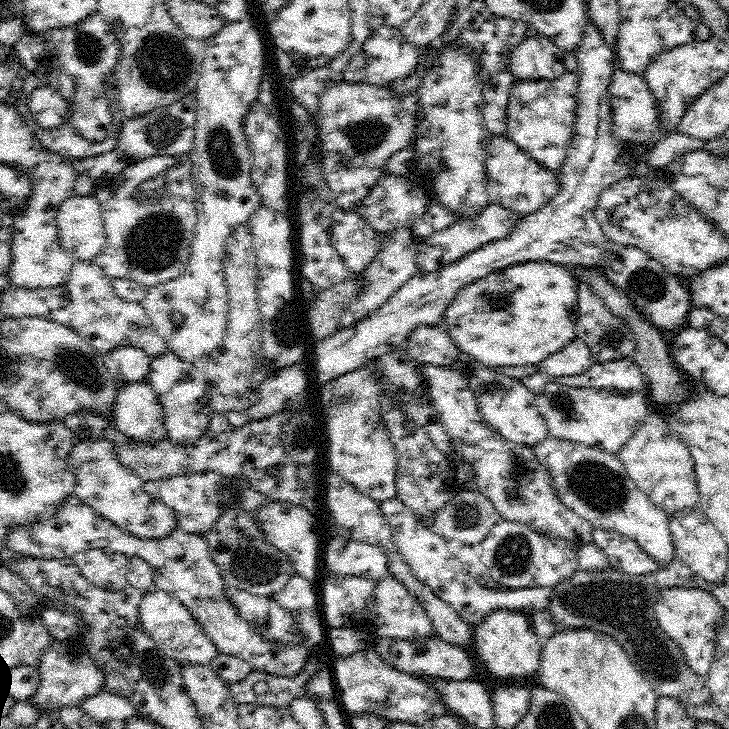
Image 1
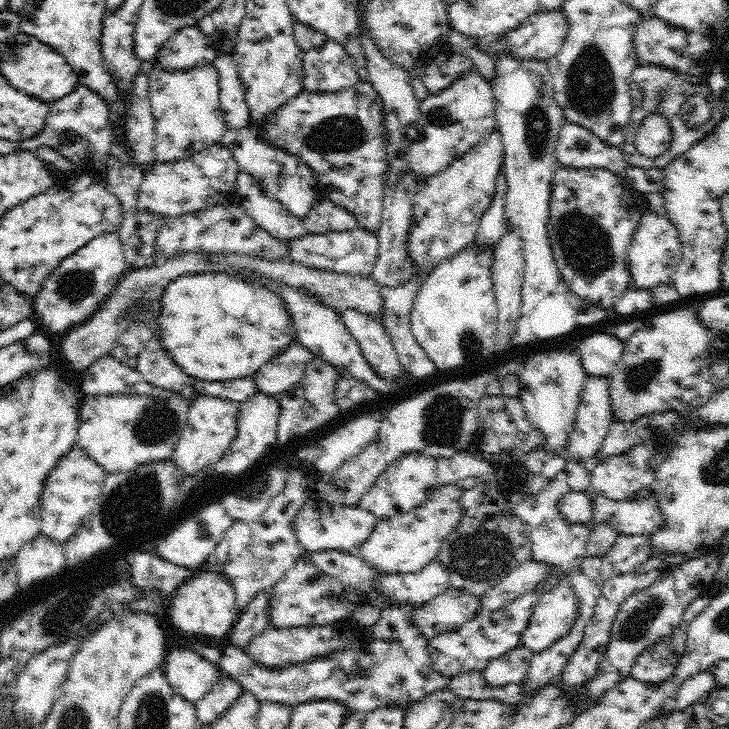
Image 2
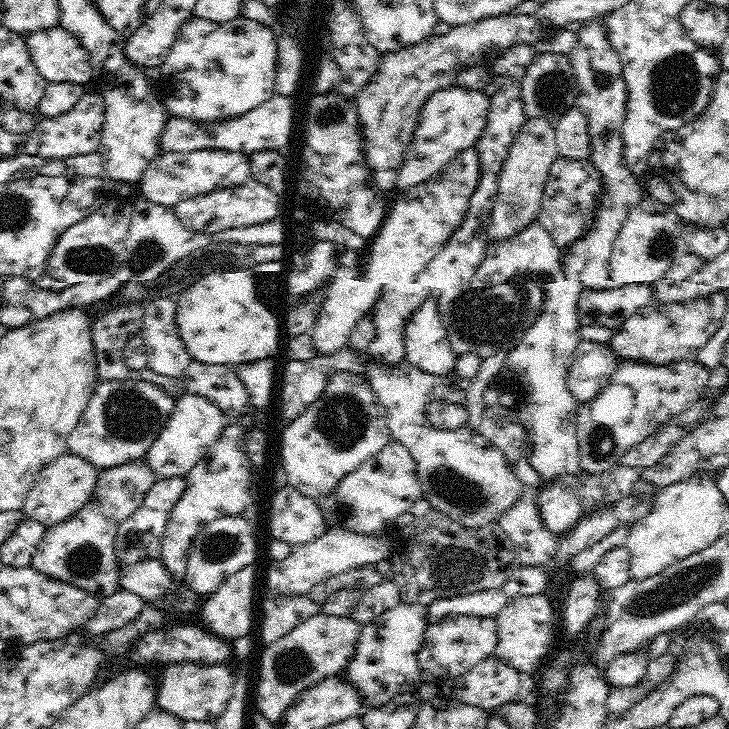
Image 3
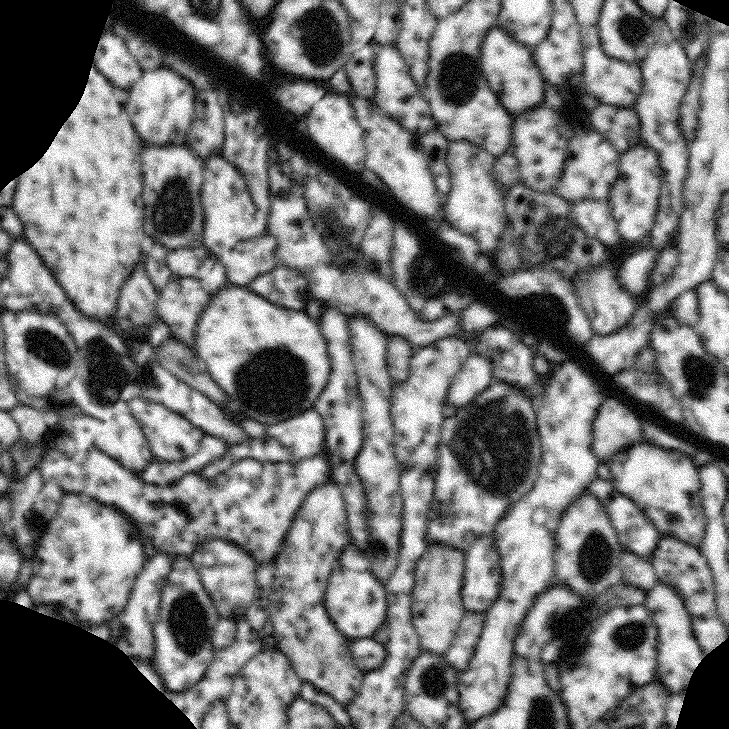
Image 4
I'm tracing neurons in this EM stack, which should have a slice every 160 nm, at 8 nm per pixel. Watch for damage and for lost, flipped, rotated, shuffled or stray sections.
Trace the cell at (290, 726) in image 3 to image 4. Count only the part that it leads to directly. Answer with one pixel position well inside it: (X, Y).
(506, 63)

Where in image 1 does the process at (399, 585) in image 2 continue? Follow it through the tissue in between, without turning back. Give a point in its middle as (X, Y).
(300, 595)

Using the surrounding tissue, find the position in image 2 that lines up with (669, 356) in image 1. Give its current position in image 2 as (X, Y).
(59, 365)

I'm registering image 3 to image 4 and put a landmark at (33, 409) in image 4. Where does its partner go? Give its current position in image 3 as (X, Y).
(105, 188)

